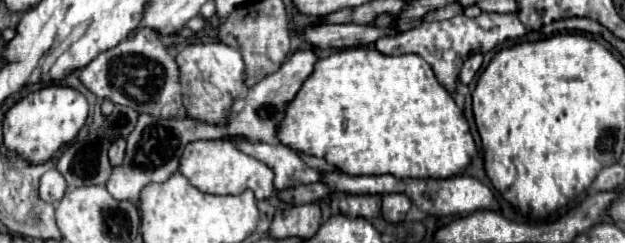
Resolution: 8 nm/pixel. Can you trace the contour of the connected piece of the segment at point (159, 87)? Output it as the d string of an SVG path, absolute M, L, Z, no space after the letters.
M148 28L138 30L134 34L134 38L120 42L116 48L102 52L86 68L82 68L74 74L98 98L106 98L106 100L112 100L114 104L122 104L122 106L132 106L138 114L174 118L182 106L176 62L166 52L158 34Z

